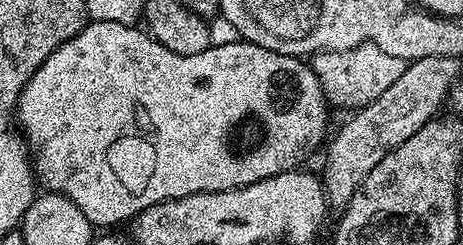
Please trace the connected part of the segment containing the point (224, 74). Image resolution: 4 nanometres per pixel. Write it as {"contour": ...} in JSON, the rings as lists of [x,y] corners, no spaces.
{"contour":[[[87,21],[81,32],[72,36],[72,40],[60,44],[60,48],[52,51],[48,60],[44,60],[44,64],[36,68],[36,72],[30,77],[18,98],[16,122],[29,149],[36,155],[32,165],[36,171],[37,181],[41,185],[43,182],[46,185],[43,187],[49,193],[63,194],[65,198],[70,198],[72,204],[76,204],[76,208],[80,208],[80,212],[88,216],[91,226],[118,228],[121,222],[129,223],[137,214],[144,212],[144,208],[152,208],[152,204],[160,204],[164,200],[176,200],[180,196],[192,196],[196,192],[220,192],[232,188],[244,188],[268,176],[276,176],[283,174],[285,170],[295,169],[301,163],[298,161],[313,146],[321,147],[327,137],[328,103],[320,80],[301,57],[272,52],[268,48],[260,48],[245,40],[233,41],[226,42],[223,46],[212,44],[204,52],[196,52],[196,56],[180,56],[164,48],[164,44],[150,37],[145,29],[137,25],[125,26],[111,22]]]}

